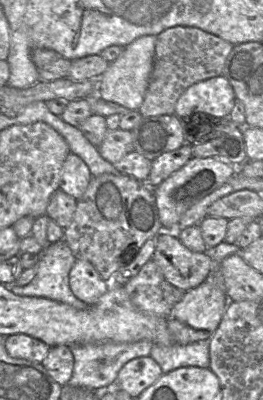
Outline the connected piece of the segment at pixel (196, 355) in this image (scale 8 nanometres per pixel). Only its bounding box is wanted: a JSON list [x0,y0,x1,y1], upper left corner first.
[150,340,210,374]

